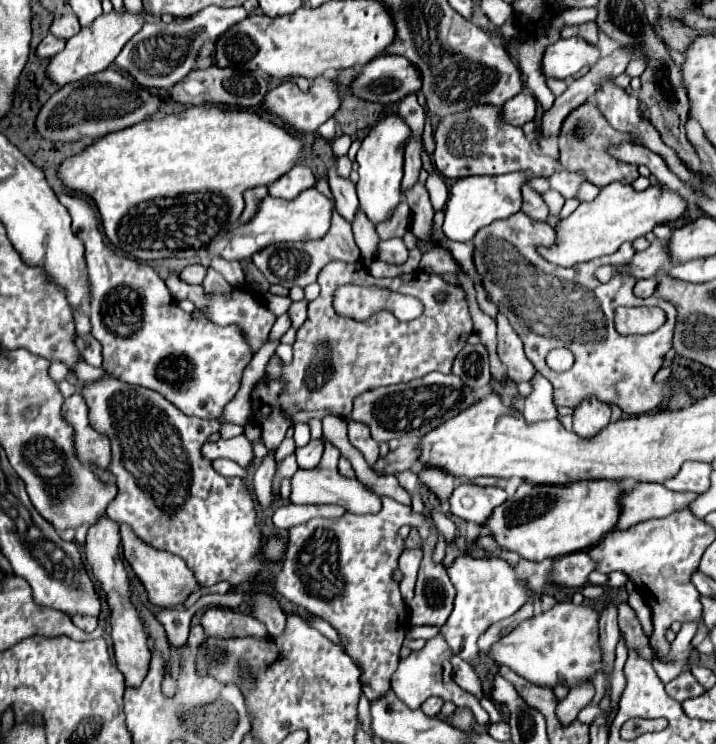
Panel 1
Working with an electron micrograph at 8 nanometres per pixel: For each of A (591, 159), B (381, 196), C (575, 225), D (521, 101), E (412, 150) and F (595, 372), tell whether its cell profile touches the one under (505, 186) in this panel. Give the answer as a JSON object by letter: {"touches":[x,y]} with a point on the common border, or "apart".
{"A":"apart","B":"apart","C":"apart","D":"apart","E":"apart","F":{"touches":[491,222]}}

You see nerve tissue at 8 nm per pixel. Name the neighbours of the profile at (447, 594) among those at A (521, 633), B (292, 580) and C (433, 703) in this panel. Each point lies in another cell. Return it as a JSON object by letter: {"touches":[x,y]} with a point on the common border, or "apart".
{"A":"apart","B":{"touches":[407,613]},"C":"apart"}

